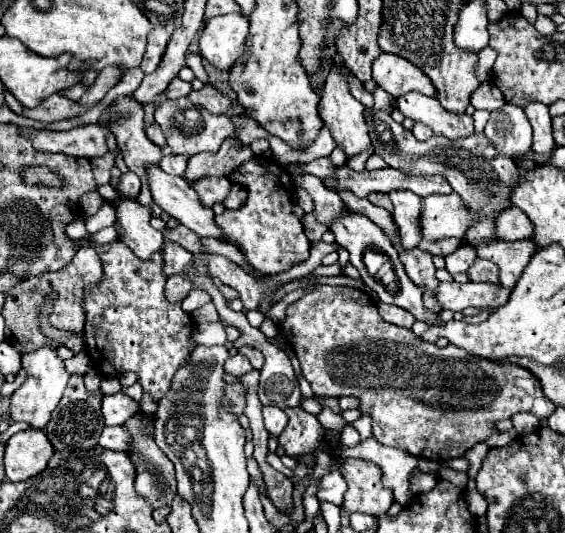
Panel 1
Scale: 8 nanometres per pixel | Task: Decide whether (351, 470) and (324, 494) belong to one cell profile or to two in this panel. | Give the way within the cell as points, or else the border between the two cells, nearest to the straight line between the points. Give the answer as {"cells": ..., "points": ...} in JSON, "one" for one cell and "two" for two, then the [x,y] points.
{"cells":"two","points":[[330,472],[340,472],[341,476],[344,478],[344,481],[346,481],[347,483],[347,491],[344,493],[343,504],[341,504],[341,506]]}

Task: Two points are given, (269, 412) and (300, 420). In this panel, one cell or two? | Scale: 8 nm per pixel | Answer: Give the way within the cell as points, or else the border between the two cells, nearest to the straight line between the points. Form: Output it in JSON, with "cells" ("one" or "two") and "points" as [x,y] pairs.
{"cells":"two","points":[[278,438],[282,434],[282,431],[284,431],[285,426],[288,424],[289,421],[288,415],[286,415],[286,412],[284,410]]}

